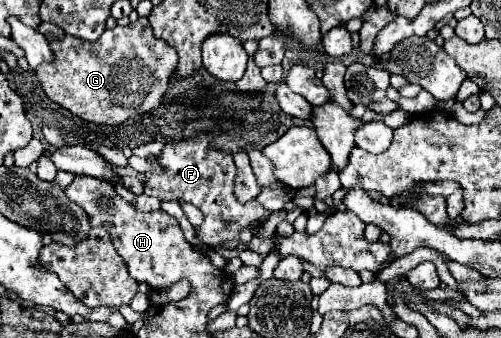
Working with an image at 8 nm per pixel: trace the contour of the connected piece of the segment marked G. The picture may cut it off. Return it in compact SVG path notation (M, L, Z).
M145 17L137 19L135 23L129 23L127 27L117 25L113 29L105 29L105 33L97 41L83 41L71 35L65 35L63 39L57 39L55 35L45 37L51 45L55 59L53 63L41 63L35 69L43 91L57 105L95 125L121 125L131 117L157 109L163 95L167 93L169 77L177 67L177 53L167 43L153 37L153 29Z

